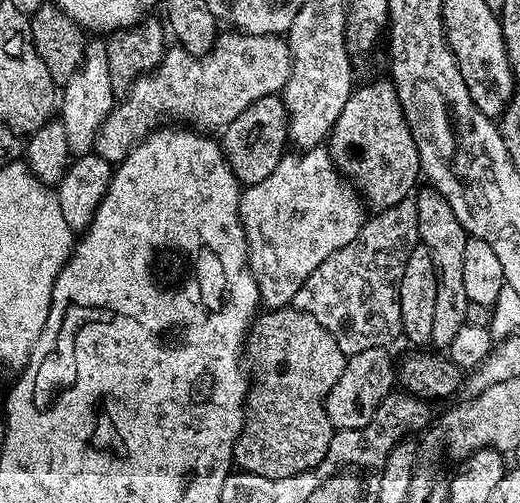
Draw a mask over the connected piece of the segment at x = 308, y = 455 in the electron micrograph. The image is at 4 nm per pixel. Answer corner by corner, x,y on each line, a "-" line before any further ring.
271,308
263,311
246,333
244,356
248,361
248,387
242,432
234,443
234,462
241,471
279,480
310,472
328,454
336,429
328,418
326,399
336,386
336,378
344,374
348,357
336,346
336,338
299,308

